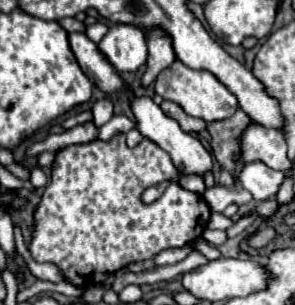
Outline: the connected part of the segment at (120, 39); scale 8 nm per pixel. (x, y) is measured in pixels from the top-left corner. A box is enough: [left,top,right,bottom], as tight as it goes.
[99,24,147,72]

